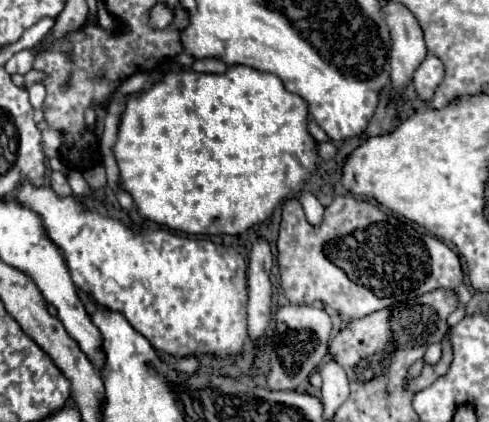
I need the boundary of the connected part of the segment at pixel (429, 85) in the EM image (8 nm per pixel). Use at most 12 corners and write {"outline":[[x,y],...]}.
{"outline":[[427,54],[413,76],[417,96],[429,100],[443,78],[443,62]]}

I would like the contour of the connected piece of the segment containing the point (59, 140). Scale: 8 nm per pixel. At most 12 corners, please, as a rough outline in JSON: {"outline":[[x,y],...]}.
{"outline":[[43,130],[43,152],[51,158],[63,148],[63,136]]}

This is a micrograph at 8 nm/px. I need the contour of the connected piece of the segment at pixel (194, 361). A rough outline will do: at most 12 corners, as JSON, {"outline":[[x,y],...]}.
{"outline":[[194,356],[179,359],[175,369],[185,376],[193,375],[201,366]]}

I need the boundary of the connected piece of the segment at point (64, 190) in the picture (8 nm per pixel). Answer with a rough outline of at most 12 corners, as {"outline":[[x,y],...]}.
{"outline":[[51,172],[49,184],[59,196],[75,196],[63,172]]}

